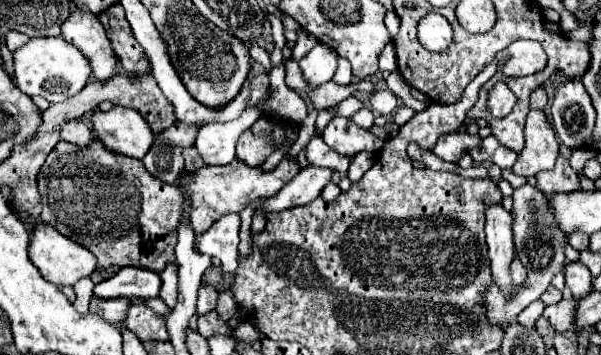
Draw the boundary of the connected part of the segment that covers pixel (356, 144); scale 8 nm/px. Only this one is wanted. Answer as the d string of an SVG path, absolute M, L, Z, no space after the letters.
M334 117L322 131L322 139L338 153L354 157L360 151L378 153L384 147L384 141L374 137L370 131L358 127L346 117Z

